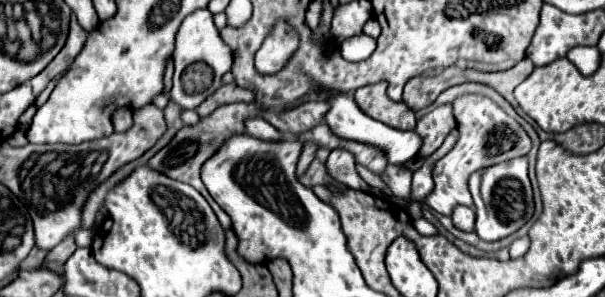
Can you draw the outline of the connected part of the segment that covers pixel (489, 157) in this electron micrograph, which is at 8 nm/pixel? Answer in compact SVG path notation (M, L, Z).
M468 94L458 98L454 102L454 116L458 122L460 140L442 160L434 164L434 170L432 170L434 190L426 196L426 204L432 210L446 216L450 216L452 208L458 204L472 206L472 196L468 192L468 178L472 172L506 162L516 156L524 156L530 152L530 146L532 146L526 130L514 118L510 118L496 102L492 102L486 96Z

